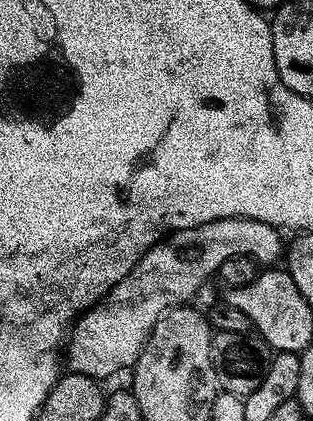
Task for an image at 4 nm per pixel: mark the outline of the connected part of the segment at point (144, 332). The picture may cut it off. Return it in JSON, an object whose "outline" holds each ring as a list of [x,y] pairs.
{"outline":[[[221,218],[208,224],[200,224],[196,228],[184,228],[173,231],[165,240],[158,242],[143,256],[134,270],[120,284],[116,284],[106,293],[101,302],[91,306],[85,314],[73,323],[68,334],[68,350],[70,346],[69,369],[76,374],[89,378],[105,380],[121,370],[129,371],[140,356],[148,336],[154,325],[162,319],[167,310],[191,301],[190,297],[206,282],[206,277],[213,275],[221,266],[221,262],[229,257],[250,257],[258,264],[274,264],[283,257],[284,240],[279,227],[269,226],[255,218]]]}

